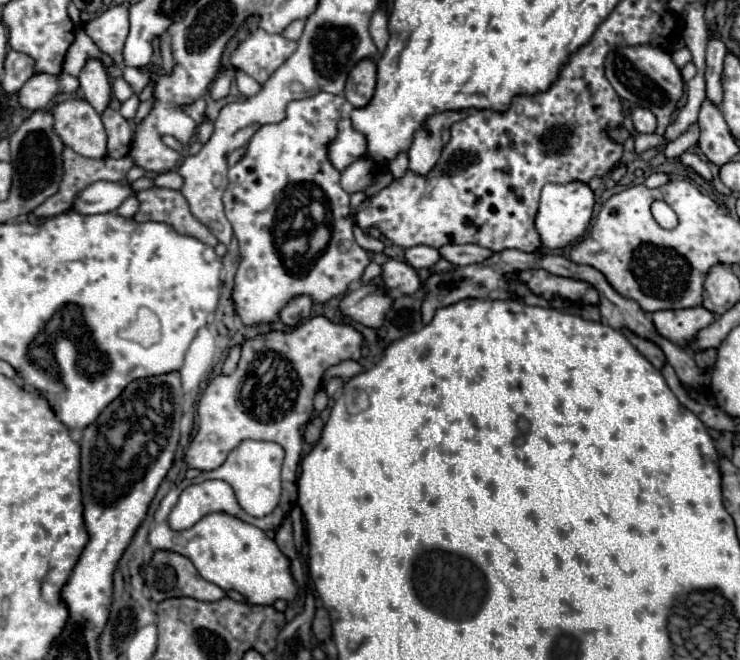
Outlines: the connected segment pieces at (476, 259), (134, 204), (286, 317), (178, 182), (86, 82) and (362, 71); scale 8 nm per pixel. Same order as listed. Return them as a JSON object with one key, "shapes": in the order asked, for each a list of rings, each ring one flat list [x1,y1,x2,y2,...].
{"shapes":[[[444,245,438,249,440,257,454,265,470,265,470,263,482,263,486,257,492,255,492,251,486,251,478,245]],[[130,195,120,207,118,207,118,215,122,215,122,217,134,217,134,213,138,211,138,207,140,207,140,203,138,203,138,199,136,199,136,195]],[[298,295,280,311,280,319,286,325,294,327,294,325,298,325,302,319,306,319,310,315,310,309,312,309,312,299,308,295]],[[166,171,156,175,154,179,156,187,166,187,166,189,180,189,182,187,182,177,176,171]],[[90,59,84,65,84,69,80,71,78,81,80,81,80,89,84,93,84,99,102,115,112,97,112,87,110,87,110,81,106,75,106,67,100,61]],[[364,59,350,71,344,97,352,107,362,109,370,103,374,87,376,87,376,65,370,59]]]}

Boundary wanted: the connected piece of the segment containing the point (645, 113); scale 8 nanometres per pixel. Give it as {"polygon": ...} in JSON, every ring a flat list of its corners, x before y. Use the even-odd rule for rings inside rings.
{"polygon":[[630,107,630,119,638,133,654,133,656,131,656,117,646,107]]}

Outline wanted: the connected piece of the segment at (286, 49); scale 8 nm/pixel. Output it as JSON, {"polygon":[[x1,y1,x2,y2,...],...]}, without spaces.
{"polygon":[[254,29,230,53,230,63,254,77,260,85,296,51,296,41,282,35,270,35,264,29]]}

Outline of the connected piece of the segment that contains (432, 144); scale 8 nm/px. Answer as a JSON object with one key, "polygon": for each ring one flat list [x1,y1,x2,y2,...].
{"polygon":[[456,109,456,111,442,111,426,117,422,127,414,133,412,145,408,149,410,169,414,173,426,175,426,171,434,167,442,147,446,145,446,139,450,137,450,125,462,121,468,113,470,109]]}

